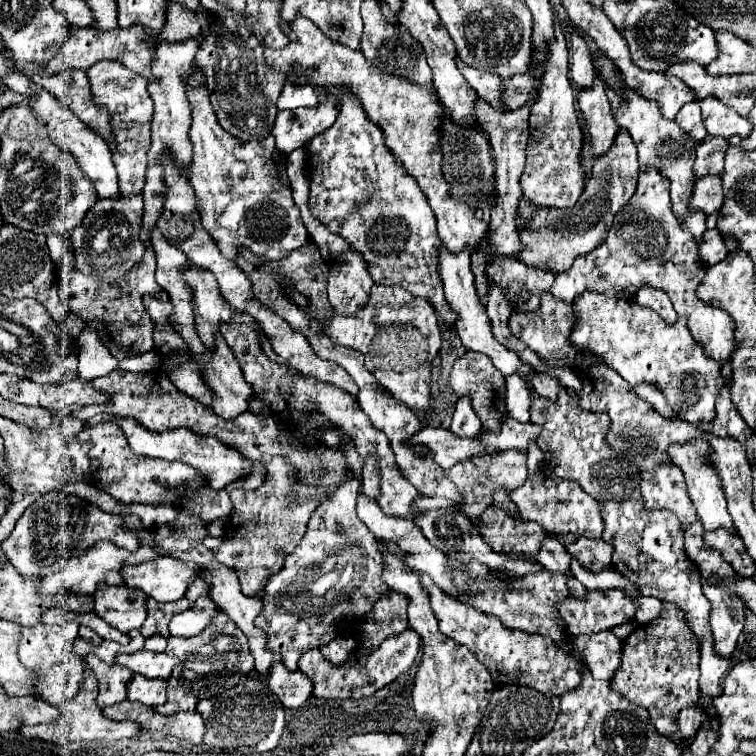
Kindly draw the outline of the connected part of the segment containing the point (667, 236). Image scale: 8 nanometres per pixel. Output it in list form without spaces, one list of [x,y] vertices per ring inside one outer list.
[[[649,167],[649,171],[639,173],[637,191],[621,207],[621,211],[617,211],[607,239],[587,255],[579,255],[571,269],[557,273],[549,293],[571,303],[573,297],[585,289],[617,299],[633,299],[633,295],[647,285],[661,289],[669,295],[677,315],[687,317],[687,327],[693,339],[705,349],[705,355],[723,365],[729,363],[733,351],[737,349],[735,323],[729,319],[727,311],[709,307],[697,299],[695,289],[699,287],[703,275],[705,265],[699,259],[697,241],[683,229],[683,223],[677,221],[677,215],[671,209],[669,179]]]

